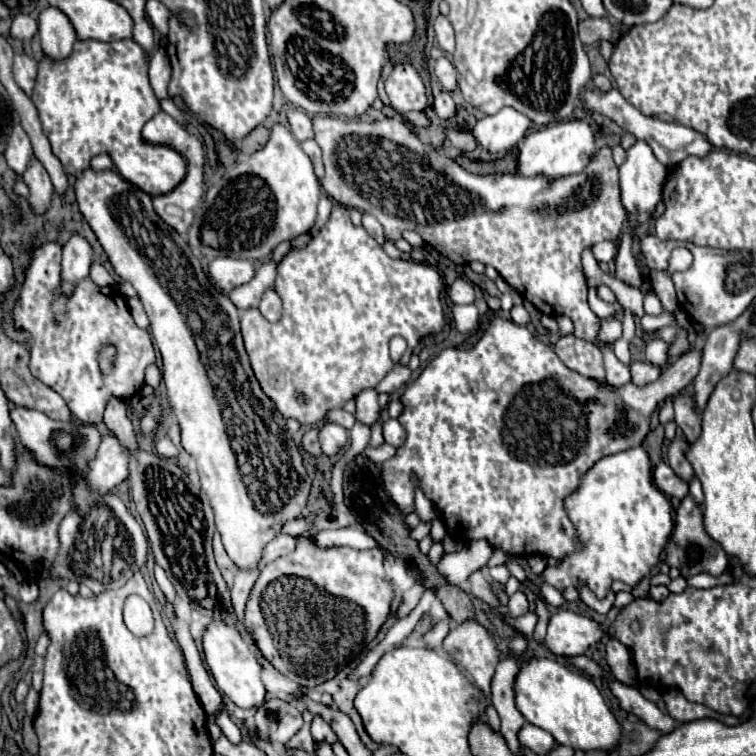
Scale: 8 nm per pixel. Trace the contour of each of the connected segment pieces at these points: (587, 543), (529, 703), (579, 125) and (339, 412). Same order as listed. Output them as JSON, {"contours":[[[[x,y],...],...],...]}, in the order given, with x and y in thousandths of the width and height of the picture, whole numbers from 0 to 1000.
{"contours":[[[[851,590],[832,593],[832,595],[824,595],[824,598],[816,598],[816,601],[806,601],[795,608],[790,608],[784,614],[784,619],[779,619],[771,627],[766,646],[745,661],[745,672],[747,672],[753,688],[761,696],[763,712],[769,714],[769,725],[750,733],[737,749],[724,749],[710,762],[710,767],[697,767],[697,778],[705,786],[716,783],[718,770],[729,772],[737,780],[747,780],[753,775],[763,778],[766,772],[774,772],[795,794],[795,791],[803,788],[803,783],[808,780],[808,772],[813,767],[821,767],[829,775],[840,775],[848,765],[858,762],[861,751],[872,743],[874,730],[877,730],[877,725],[880,725],[880,720],[882,720],[882,714],[890,704],[888,664],[877,651],[872,651],[872,646],[864,643],[861,611],[858,611],[858,603],[856,603]]],[[[705,870],[689,876],[681,899],[681,929],[697,955],[731,971],[737,984],[758,992],[811,992],[821,976],[821,958],[798,929],[790,907],[769,889],[729,870]]],[[[771,159],[734,161],[731,167],[700,175],[692,183],[692,190],[687,196],[687,209],[684,209],[684,230],[687,233],[713,233],[716,230],[731,241],[737,235],[771,228],[784,201],[787,201],[787,180],[779,164],[774,164]]],[[[443,540],[443,542],[435,542],[433,545],[430,558],[442,558],[459,566],[459,569],[464,569],[467,561],[470,561],[470,550],[462,548],[462,545],[456,545],[454,540]]]]}

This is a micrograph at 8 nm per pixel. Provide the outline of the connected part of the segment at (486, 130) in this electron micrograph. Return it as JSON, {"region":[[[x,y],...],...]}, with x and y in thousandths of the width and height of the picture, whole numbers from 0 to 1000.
{"region":[[[663,143],[655,153],[639,153],[631,159],[626,180],[639,198],[657,204],[679,196],[697,175],[702,159],[681,143]]]}

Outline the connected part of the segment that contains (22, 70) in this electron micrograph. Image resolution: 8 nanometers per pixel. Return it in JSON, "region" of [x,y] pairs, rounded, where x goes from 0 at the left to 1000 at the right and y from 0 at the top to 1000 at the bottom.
{"region":[[[20,71],[20,85],[17,85],[17,101],[20,108],[28,114],[28,119],[41,127],[46,103],[49,103],[49,79],[38,77],[36,71]]]}

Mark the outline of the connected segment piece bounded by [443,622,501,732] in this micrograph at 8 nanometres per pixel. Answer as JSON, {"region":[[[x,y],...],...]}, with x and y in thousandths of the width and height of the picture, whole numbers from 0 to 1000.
{"region":[[[618,823],[618,825],[607,825],[604,831],[599,831],[599,836],[591,839],[591,844],[586,847],[586,860],[599,870],[599,876],[604,876],[623,897],[626,902],[642,915],[644,921],[644,942],[647,942],[647,960],[655,966],[661,967],[661,950],[649,929],[649,897],[655,892],[655,881],[663,873],[660,870],[660,860],[655,854],[655,844],[652,839],[631,825],[631,823]]]}

